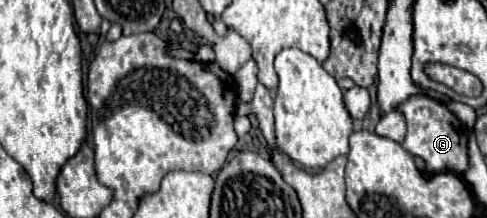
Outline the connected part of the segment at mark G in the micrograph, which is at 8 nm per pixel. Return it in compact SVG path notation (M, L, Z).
M418 95L410 97L406 103L398 107L408 123L408 133L406 141L402 147L410 151L412 155L418 155L426 161L426 171L428 173L456 173L462 175L468 169L468 131L466 127L458 121L456 115L452 115L442 103Z

